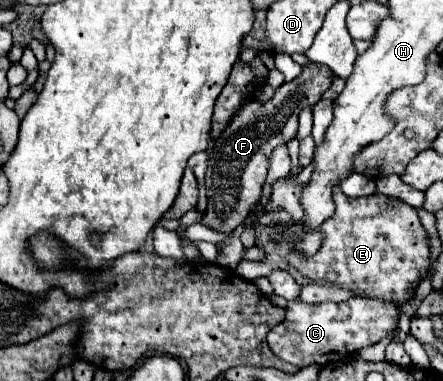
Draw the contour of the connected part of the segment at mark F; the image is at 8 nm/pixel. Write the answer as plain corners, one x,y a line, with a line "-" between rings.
308,64
298,78
282,84
274,98
266,104
256,100
246,102
236,116
228,122
224,132
212,140
206,166
206,198
208,208
202,216
202,224
216,232
232,232
236,226
244,222
250,208
260,200
262,184
268,172
268,158
274,146
292,140
298,130
298,112
304,106
314,106
320,96
328,90
334,74
326,66

